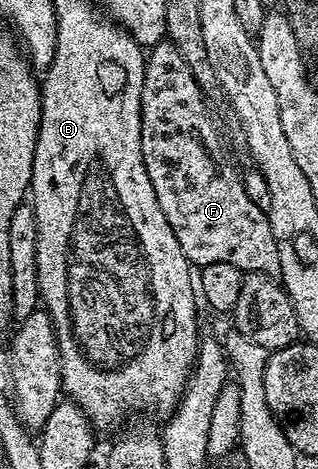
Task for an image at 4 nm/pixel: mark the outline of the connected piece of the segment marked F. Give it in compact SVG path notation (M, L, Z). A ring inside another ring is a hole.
M167 40L147 51L142 80L142 160L146 164L146 172L150 176L150 184L154 188L154 196L158 196L158 208L162 208L162 216L166 216L166 224L174 228L174 236L178 236L178 244L182 244L182 252L188 257L193 267L206 264L234 264L245 272L259 272L269 276L280 273L278 260L278 244L274 240L274 232L270 228L267 213L250 196L246 196L246 188L241 171L232 167L228 154L224 151L224 142L216 131L216 122L204 103L205 91L201 90L198 80L194 80L194 72L190 72L190 64L182 60L178 48Z

